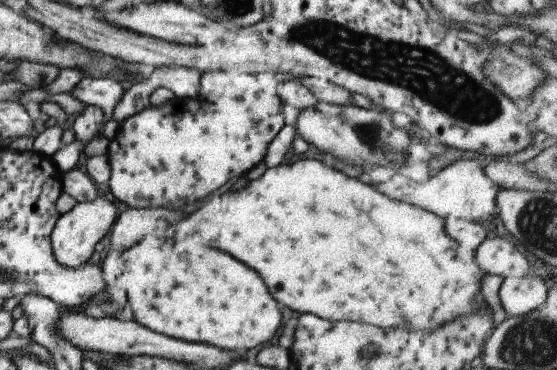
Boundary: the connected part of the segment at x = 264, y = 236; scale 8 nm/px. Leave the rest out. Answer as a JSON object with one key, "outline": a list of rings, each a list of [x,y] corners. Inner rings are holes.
{"outline":[[[296,160],[294,164],[282,164],[276,168],[268,168],[266,174],[262,174],[260,178],[252,180],[246,188],[242,190],[234,190],[234,192],[224,192],[224,194],[212,194],[208,196],[198,210],[194,210],[194,214],[188,214],[192,218],[188,218],[190,222],[184,222],[184,226],[194,232],[198,236],[198,242],[202,242],[204,246],[214,246],[220,248],[224,252],[228,252],[230,256],[234,256],[236,260],[242,260],[244,264],[252,266],[262,280],[268,284],[268,288],[272,288],[272,294],[276,296],[276,300],[280,300],[284,306],[296,310],[296,312],[310,312],[316,314],[320,318],[326,320],[358,320],[358,322],[368,322],[368,324],[376,324],[380,326],[400,326],[400,324],[412,324],[408,326],[408,330],[426,330],[432,328],[436,324],[448,324],[458,316],[464,314],[472,314],[475,308],[478,308],[478,302],[482,302],[484,297],[481,293],[481,280],[486,272],[480,268],[475,261],[474,249],[466,248],[459,245],[457,241],[446,236],[444,232],[444,224],[441,218],[432,212],[426,212],[419,206],[410,206],[404,202],[398,202],[378,190],[374,190],[368,184],[360,184],[358,178],[350,178],[344,176],[342,172],[338,172],[336,168],[322,164],[318,160]]]}

